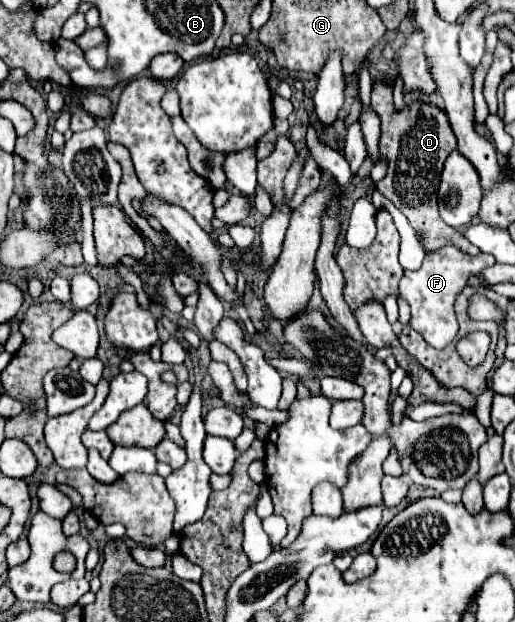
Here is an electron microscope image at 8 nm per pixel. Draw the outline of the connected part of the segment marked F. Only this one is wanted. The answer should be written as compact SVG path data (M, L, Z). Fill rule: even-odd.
M444 246L440 250L428 252L424 264L416 272L404 272L400 280L400 296L408 300L412 308L412 328L418 330L424 340L434 348L446 348L458 332L458 320L454 314L454 302L462 288L466 286L470 276L480 278L484 268L494 266L496 260L492 254L470 256L460 250L452 250L452 246Z

